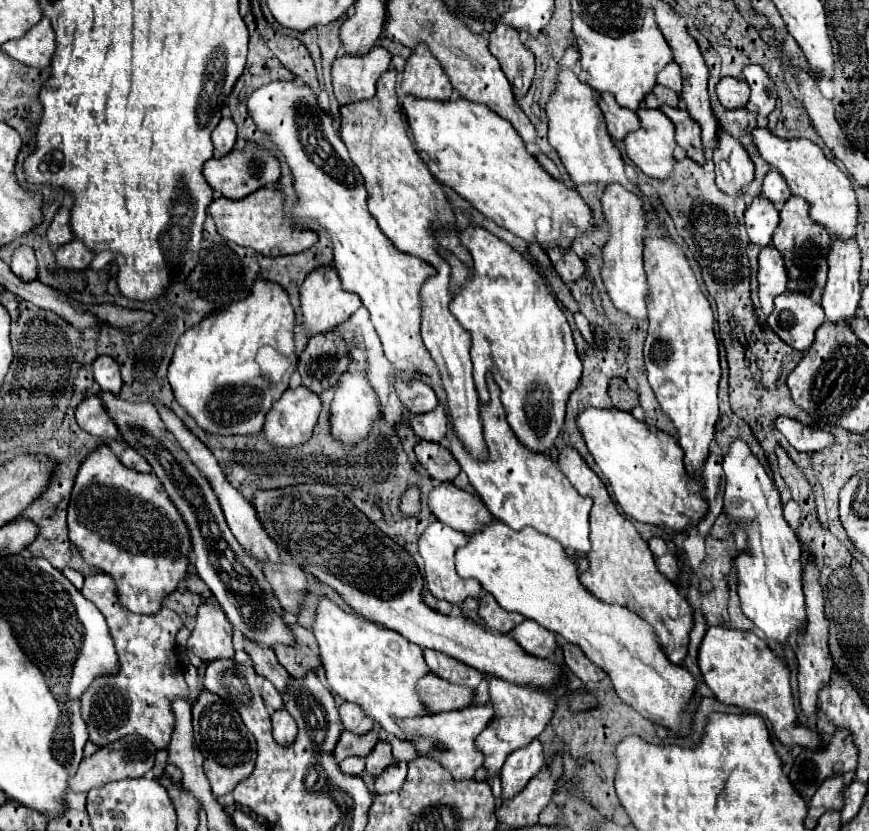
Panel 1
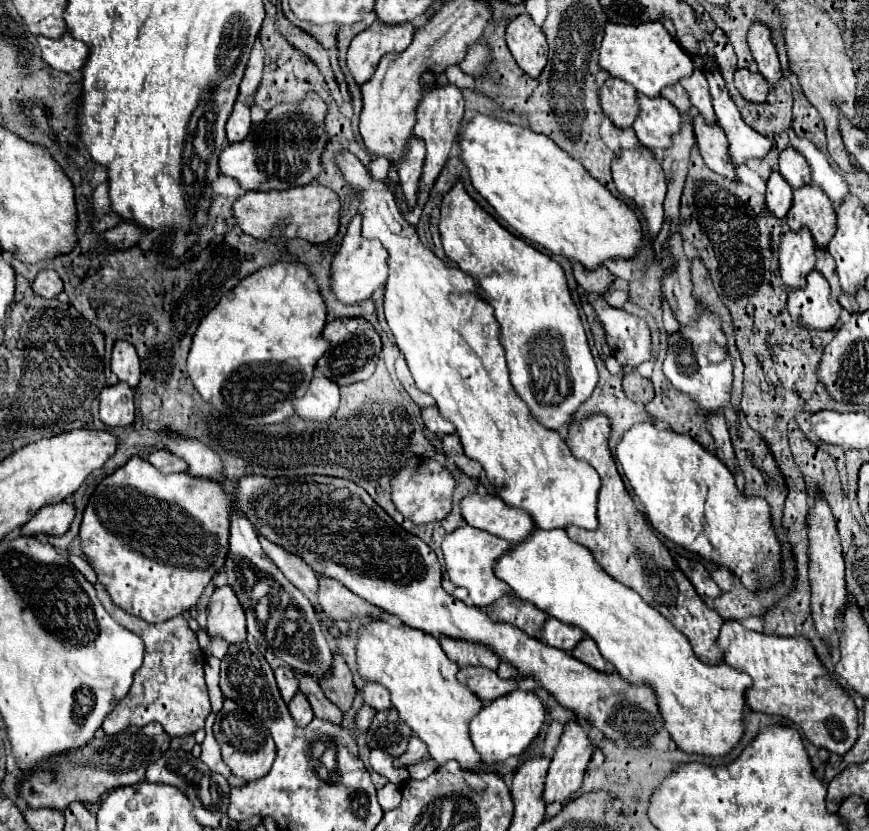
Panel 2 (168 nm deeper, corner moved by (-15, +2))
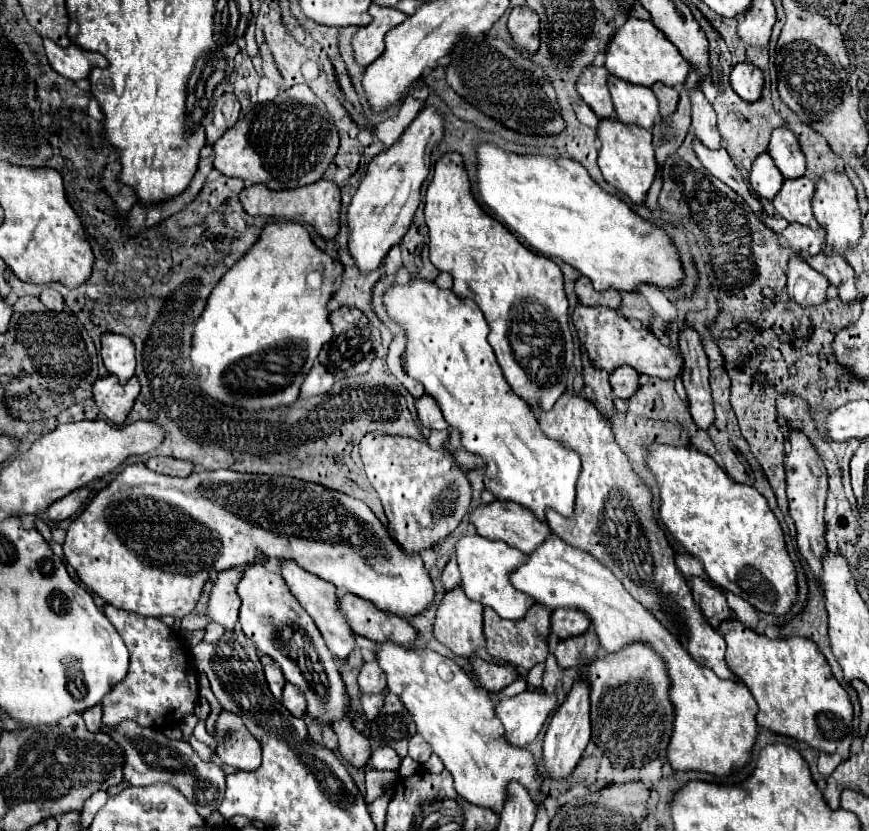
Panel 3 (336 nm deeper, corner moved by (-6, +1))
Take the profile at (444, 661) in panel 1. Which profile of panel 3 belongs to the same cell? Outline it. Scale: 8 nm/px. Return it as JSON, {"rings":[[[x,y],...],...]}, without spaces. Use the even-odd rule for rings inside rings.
{"rings":[[[463,587],[445,593],[437,607],[435,637],[461,657],[471,657],[477,647],[485,647],[483,605],[465,597]]]}

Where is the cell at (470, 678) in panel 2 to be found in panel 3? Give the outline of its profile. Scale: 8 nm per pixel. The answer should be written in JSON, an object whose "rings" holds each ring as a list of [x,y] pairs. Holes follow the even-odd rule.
{"rings":[[[475,659],[473,669],[475,669],[475,679],[479,681],[479,685],[483,685],[491,693],[501,691],[503,687],[511,685],[515,679],[521,677],[521,673],[513,665],[497,665],[483,659]]]}

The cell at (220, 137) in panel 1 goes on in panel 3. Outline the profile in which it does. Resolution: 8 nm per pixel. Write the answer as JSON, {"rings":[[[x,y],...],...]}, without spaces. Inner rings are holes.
{"rings":[[[223,93],[223,97],[219,97],[213,109],[213,125],[223,131],[233,127],[239,119],[239,111],[241,111],[241,105],[237,97],[233,93]]]}

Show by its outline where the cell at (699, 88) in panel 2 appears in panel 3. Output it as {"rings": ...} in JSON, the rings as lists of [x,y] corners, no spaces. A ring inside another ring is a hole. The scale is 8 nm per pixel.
{"rings":[[[701,89],[691,93],[693,103],[693,123],[691,131],[709,149],[721,149],[721,135],[717,131],[717,117],[711,103],[705,99]]]}

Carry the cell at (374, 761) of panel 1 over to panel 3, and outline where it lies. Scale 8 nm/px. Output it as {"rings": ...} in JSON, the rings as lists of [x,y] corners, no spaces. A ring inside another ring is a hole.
{"rings":[[[415,735],[409,739],[409,755],[417,761],[417,763],[425,763],[431,757],[431,747],[425,745],[423,737]]]}

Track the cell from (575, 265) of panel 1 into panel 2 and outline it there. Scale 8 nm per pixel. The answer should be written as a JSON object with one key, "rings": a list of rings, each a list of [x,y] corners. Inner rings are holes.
{"rings":[[[574,262],[572,270],[574,270],[574,278],[576,278],[578,286],[580,286],[584,292],[588,292],[588,294],[590,294],[590,292],[604,294],[604,292],[610,288],[612,280],[614,280],[614,276],[612,276],[604,266],[598,266],[598,268],[594,268],[594,270],[588,270],[588,268],[584,268],[580,262]]]}

